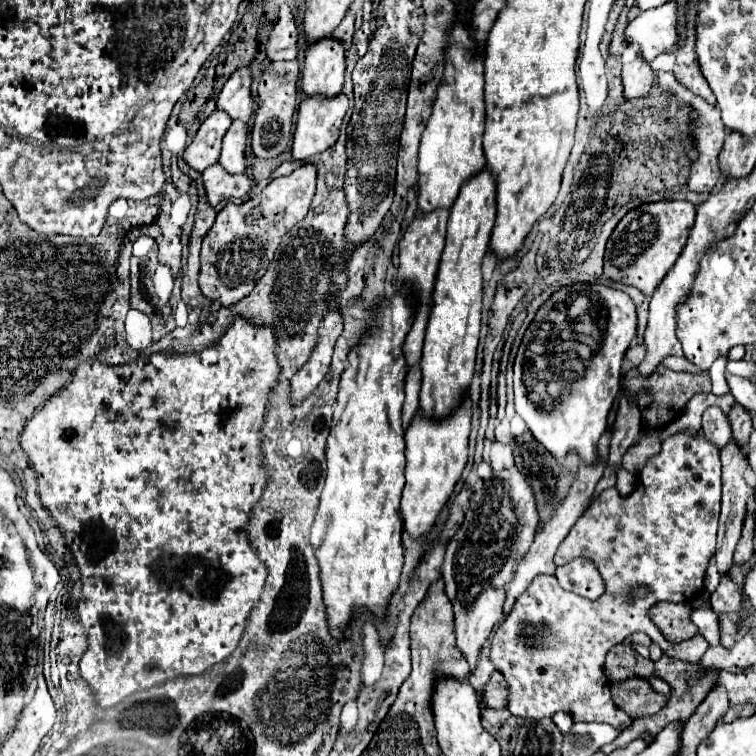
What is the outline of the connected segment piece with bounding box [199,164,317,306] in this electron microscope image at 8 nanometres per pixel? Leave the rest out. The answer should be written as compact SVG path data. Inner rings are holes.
M301 166L291 176L273 180L247 202L227 204L219 212L213 228L203 238L201 248L199 288L207 300L219 302L221 306L231 306L243 300L257 286L259 278L273 260L283 234L307 216L315 194L315 176L315 166Z

